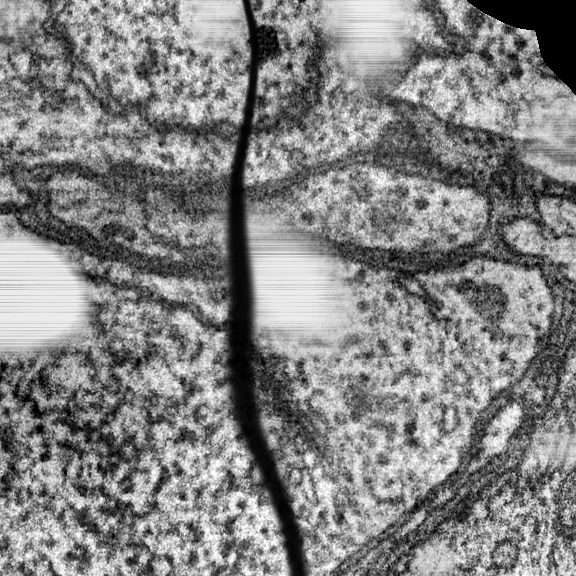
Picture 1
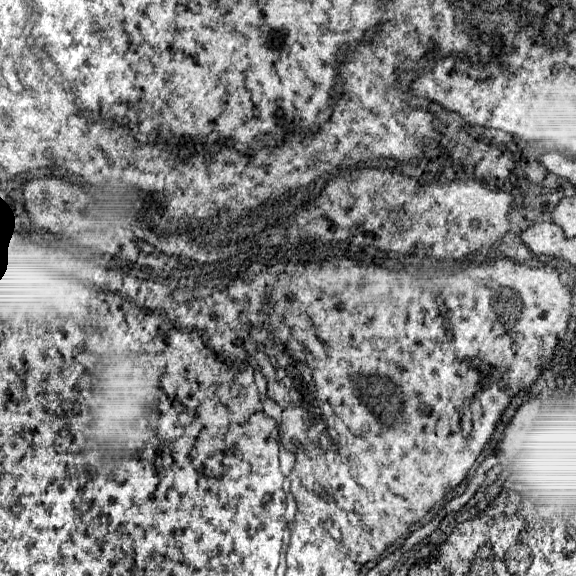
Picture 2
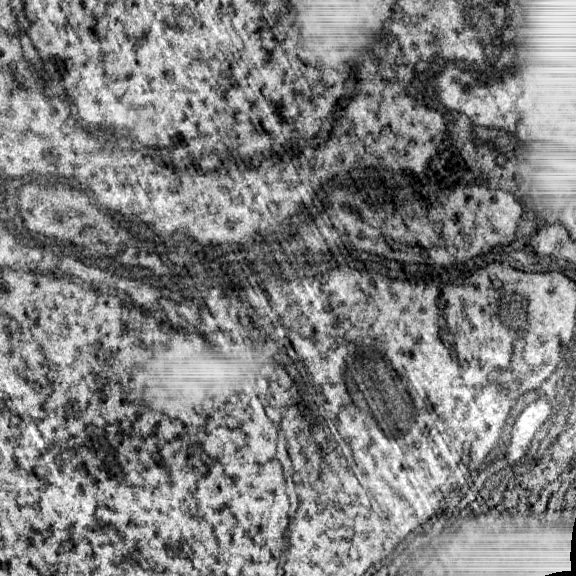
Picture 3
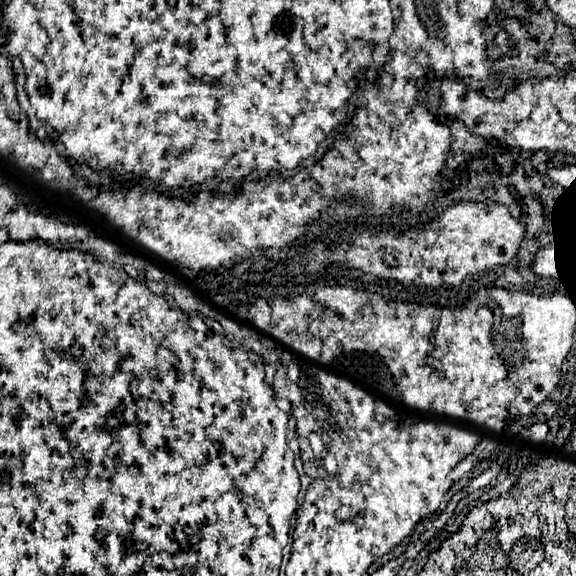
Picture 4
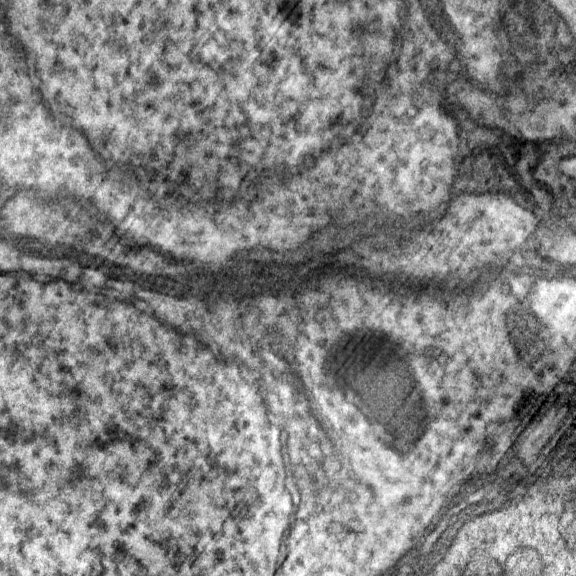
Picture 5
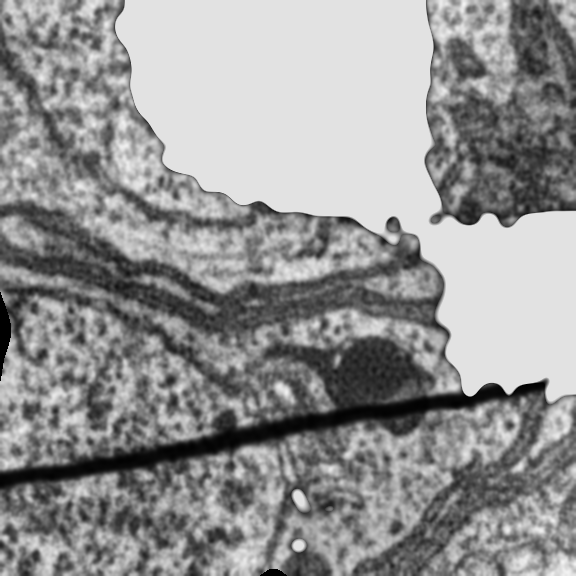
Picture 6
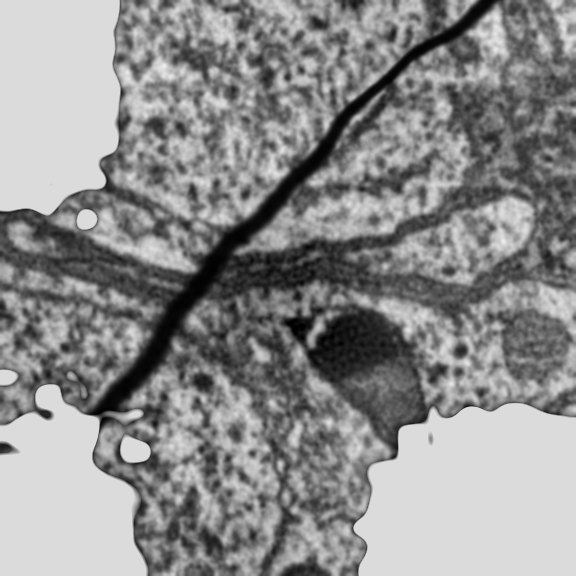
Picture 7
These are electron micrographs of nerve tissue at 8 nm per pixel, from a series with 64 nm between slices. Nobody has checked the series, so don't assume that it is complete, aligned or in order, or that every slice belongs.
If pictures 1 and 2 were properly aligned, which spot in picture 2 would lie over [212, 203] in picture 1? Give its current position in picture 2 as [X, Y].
[191, 205]

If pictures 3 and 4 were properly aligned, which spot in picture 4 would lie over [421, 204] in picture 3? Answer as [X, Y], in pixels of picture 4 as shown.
[415, 217]

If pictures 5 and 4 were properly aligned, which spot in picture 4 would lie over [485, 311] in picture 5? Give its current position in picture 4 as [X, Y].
[476, 330]

